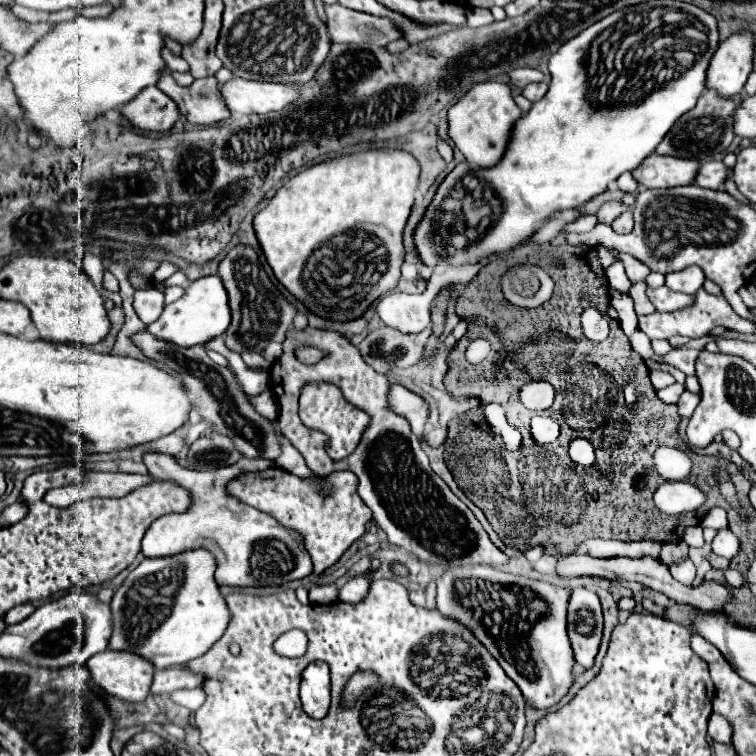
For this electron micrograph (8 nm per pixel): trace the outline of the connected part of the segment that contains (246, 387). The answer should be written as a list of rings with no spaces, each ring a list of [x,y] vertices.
[[[221,336],[215,338],[213,342],[209,342],[207,348],[223,354],[229,360],[231,370],[235,372],[235,378],[239,380],[239,384],[241,384],[241,388],[243,388],[243,392],[247,396],[257,396],[257,394],[263,394],[265,390],[269,390],[269,374],[267,372],[255,372],[255,370],[247,368],[245,362],[241,360],[241,356],[235,354],[235,352],[231,352],[225,346],[225,342],[223,342]]]

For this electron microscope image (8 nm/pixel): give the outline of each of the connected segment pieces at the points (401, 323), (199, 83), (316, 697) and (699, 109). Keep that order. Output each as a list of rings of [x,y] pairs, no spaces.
[[[391,292],[377,302],[377,314],[387,326],[405,334],[415,334],[429,326],[429,304],[431,300],[423,294],[411,296]]]
[[[163,72],[157,88],[163,90],[177,104],[179,112],[191,124],[213,126],[231,118],[215,76],[205,76],[201,80],[195,80],[189,88],[183,88],[171,78],[169,72]]]
[[[313,662],[305,668],[301,680],[303,710],[311,718],[325,718],[331,704],[329,666],[325,662]]]
[[[705,90],[693,110],[681,116],[673,130],[665,136],[665,140],[657,146],[657,154],[677,156],[677,158],[695,158],[697,162],[711,160],[713,156],[725,152],[733,142],[733,106],[737,106],[743,100],[741,94],[731,96],[725,100],[723,96],[717,96],[713,90]]]

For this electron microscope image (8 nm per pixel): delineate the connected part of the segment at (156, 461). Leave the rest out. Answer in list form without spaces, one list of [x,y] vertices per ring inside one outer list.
[[[145,454],[146,475],[125,474],[119,472],[90,472],[85,474],[80,483],[73,483],[61,488],[53,488],[45,494],[45,502],[57,508],[65,508],[79,498],[121,498],[133,492],[139,486],[151,484],[153,480],[175,480],[181,484],[191,496],[191,506],[181,514],[165,514],[157,522],[153,522],[143,538],[143,554],[147,558],[171,556],[185,552],[189,548],[209,548],[217,558],[217,584],[231,586],[273,586],[285,584],[291,580],[301,580],[313,570],[313,562],[309,552],[305,550],[305,540],[299,532],[281,526],[273,516],[253,510],[243,504],[235,496],[227,492],[227,482],[235,480],[235,476],[243,476],[247,472],[263,472],[271,468],[273,462],[265,458],[241,458],[237,464],[195,472],[183,468],[175,462],[173,456],[167,454]]]

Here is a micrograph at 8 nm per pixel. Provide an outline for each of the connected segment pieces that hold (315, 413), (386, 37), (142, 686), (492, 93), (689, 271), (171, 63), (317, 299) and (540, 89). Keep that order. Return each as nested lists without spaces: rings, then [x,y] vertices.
[[[315,382],[315,384],[307,384],[305,388],[301,388],[299,418],[305,426],[317,428],[329,436],[326,450],[335,461],[347,457],[355,450],[355,446],[359,444],[359,438],[363,436],[363,432],[369,424],[369,416],[365,416],[365,412],[361,412],[359,408],[349,404],[343,398],[343,392],[329,382]]]
[[[341,4],[325,6],[325,12],[327,12],[327,28],[335,42],[345,44],[371,42],[377,46],[387,46],[389,42],[403,38],[401,28],[393,24],[393,20],[349,10]]]
[[[105,650],[89,658],[87,668],[93,684],[105,688],[115,698],[127,702],[143,702],[149,696],[155,668],[149,660],[133,656],[131,652]]]
[[[481,82],[475,84],[457,104],[447,110],[447,134],[471,168],[489,168],[493,164],[499,164],[511,140],[511,130],[519,118],[521,110],[517,108],[507,84]]]
[[[696,265],[665,275],[665,285],[675,292],[694,295],[703,286],[705,275],[702,269]]]
[[[163,48],[163,58],[165,58],[165,62],[167,62],[167,68],[169,68],[169,70],[189,72],[189,64],[187,64],[183,58],[179,58],[179,56],[173,56],[169,48]]]
[[[369,150],[369,152],[359,152],[359,154],[351,154],[351,156],[341,156],[335,160],[327,160],[321,164],[315,164],[307,170],[303,170],[301,174],[297,174],[295,178],[291,178],[289,182],[283,184],[283,188],[277,190],[277,194],[271,198],[271,202],[253,218],[253,228],[255,228],[255,236],[257,242],[267,258],[267,264],[271,266],[275,278],[315,316],[325,318],[325,320],[335,320],[335,322],[347,322],[347,320],[357,320],[361,318],[367,308],[379,300],[381,296],[385,296],[389,290],[393,290],[401,278],[401,262],[405,258],[405,248],[403,248],[403,228],[407,224],[413,200],[415,200],[415,188],[417,188],[417,180],[419,180],[419,164],[417,160],[403,150]]]
[[[539,82],[539,84],[529,84],[529,86],[525,86],[521,94],[523,94],[527,100],[537,102],[537,100],[541,100],[541,98],[545,96],[545,92],[547,92],[547,82]]]

